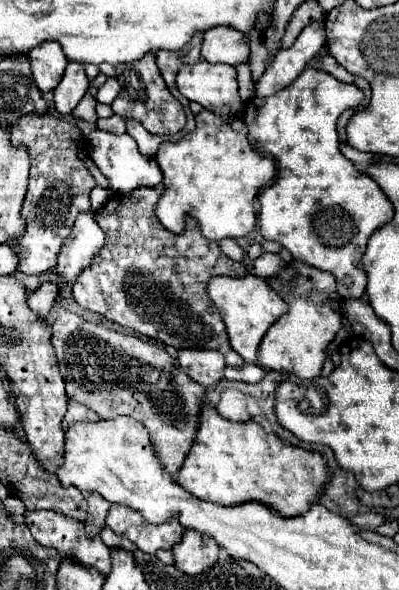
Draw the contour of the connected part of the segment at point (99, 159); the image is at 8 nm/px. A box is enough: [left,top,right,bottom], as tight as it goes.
[87,130,163,194]

